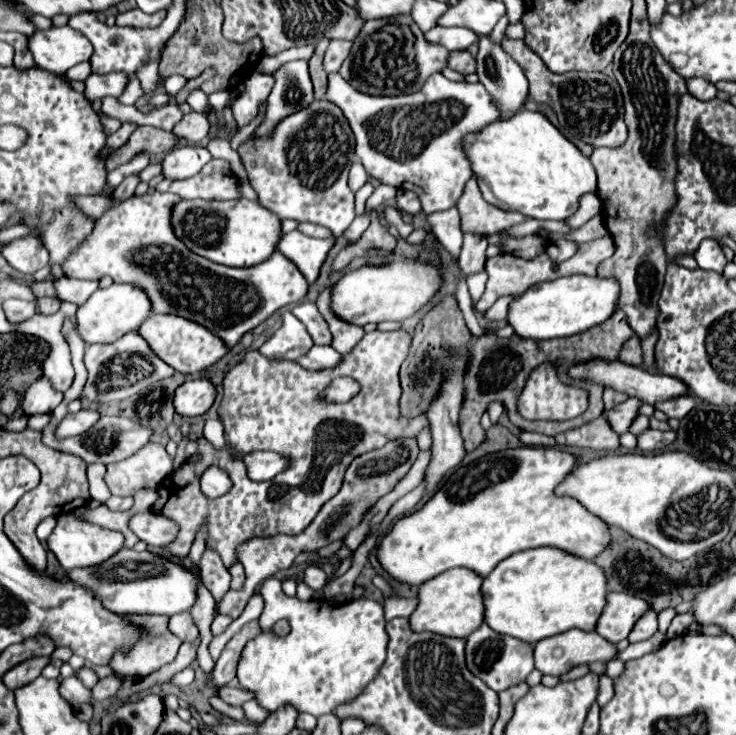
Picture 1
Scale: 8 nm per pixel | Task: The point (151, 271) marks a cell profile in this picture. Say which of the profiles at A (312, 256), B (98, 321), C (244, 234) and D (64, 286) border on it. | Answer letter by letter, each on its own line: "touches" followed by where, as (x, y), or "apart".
A: touches (295, 265)
B: touches (138, 288)
C: touches (204, 256)
D: touches (80, 279)

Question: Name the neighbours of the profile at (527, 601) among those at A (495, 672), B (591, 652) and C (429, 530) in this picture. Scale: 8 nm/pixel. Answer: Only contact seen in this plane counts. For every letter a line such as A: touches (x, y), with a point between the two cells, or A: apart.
A: touches (507, 634)
B: touches (564, 632)
C: touches (536, 548)

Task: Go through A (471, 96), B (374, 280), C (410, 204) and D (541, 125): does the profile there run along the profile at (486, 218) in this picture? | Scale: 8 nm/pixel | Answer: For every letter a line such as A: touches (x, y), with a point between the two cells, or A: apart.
A: touches (462, 192)
B: apart
C: apart
D: touches (492, 204)

